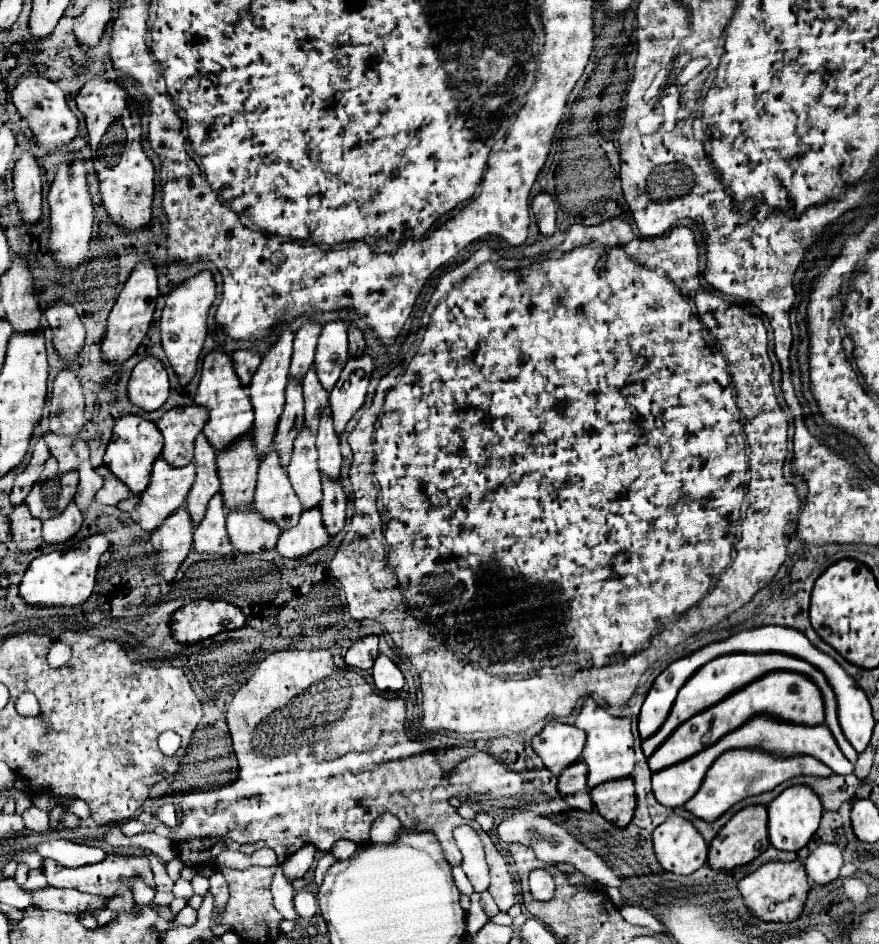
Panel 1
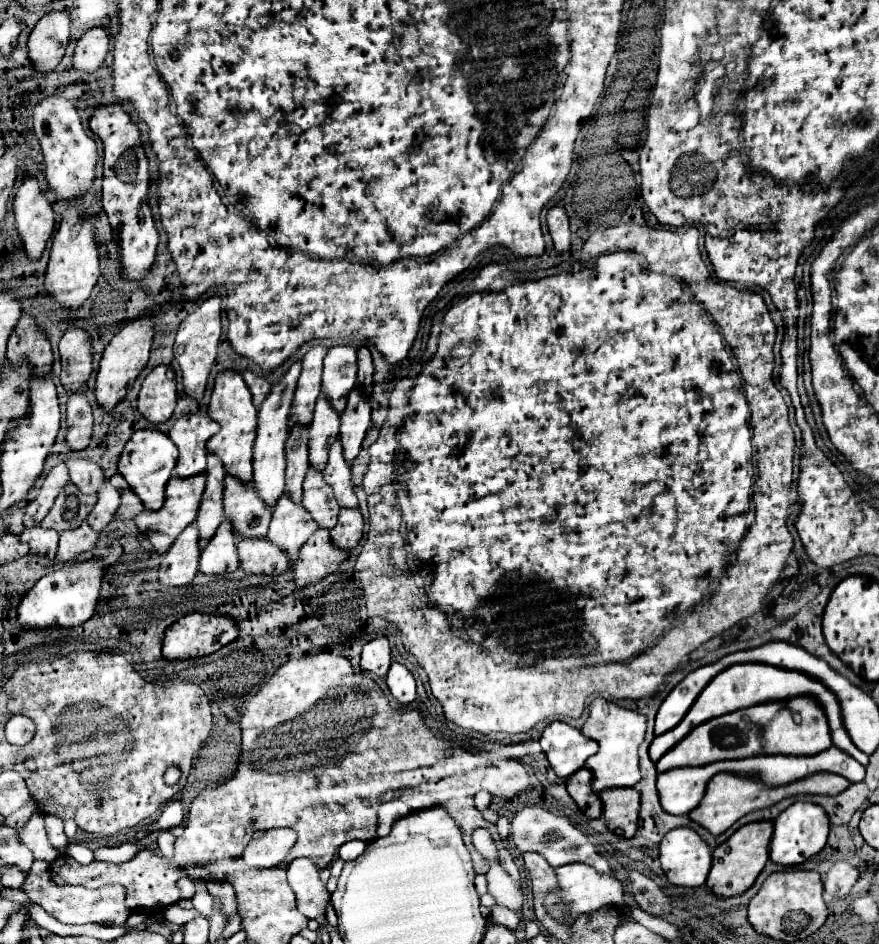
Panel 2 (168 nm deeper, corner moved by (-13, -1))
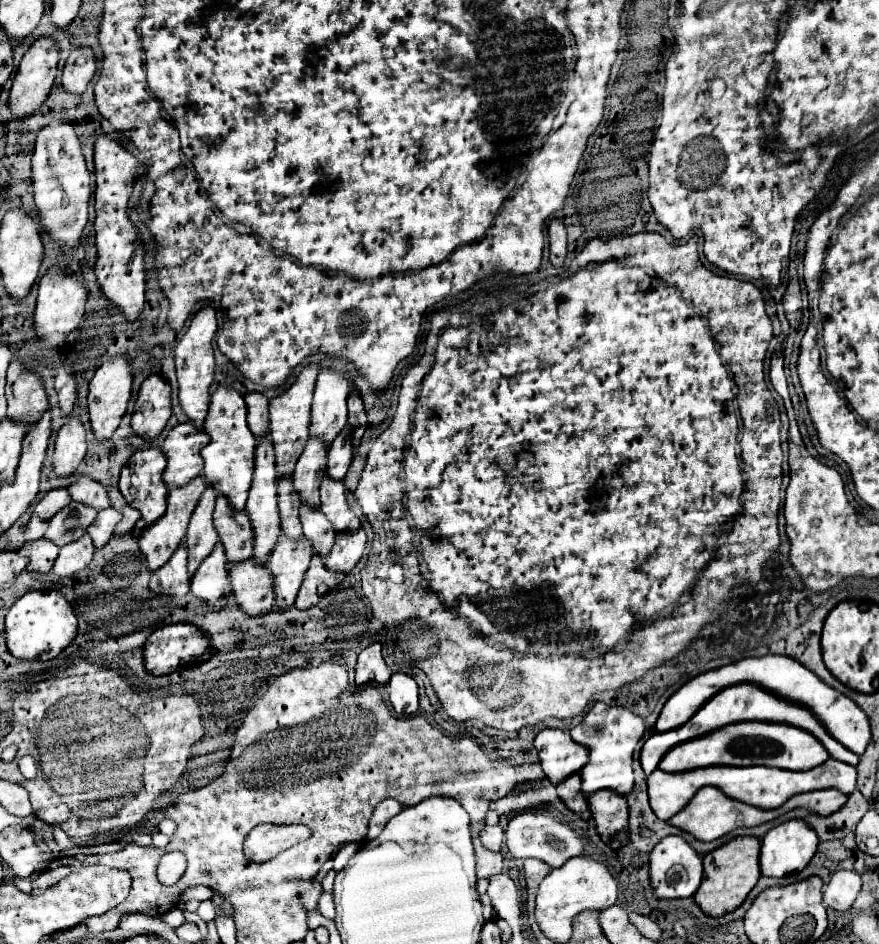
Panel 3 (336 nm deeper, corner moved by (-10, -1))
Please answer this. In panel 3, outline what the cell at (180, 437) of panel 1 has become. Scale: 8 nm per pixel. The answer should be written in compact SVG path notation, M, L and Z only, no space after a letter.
M181 423L173 427L161 447L167 457L163 481L169 487L183 487L203 471L201 449L209 443L209 435L193 427L193 423Z

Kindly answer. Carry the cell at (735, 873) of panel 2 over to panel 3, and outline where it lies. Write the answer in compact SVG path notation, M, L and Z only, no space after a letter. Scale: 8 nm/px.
M737 837L729 843L721 845L713 853L707 853L703 857L703 881L697 893L693 895L695 903L701 907L701 911L709 917L723 917L731 911L735 911L749 891L755 887L759 873L759 839L757 837Z

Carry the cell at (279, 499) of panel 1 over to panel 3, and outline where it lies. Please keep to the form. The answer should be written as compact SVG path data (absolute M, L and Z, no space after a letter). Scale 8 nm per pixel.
M281 535L277 547L273 549L273 555L269 557L269 573L273 577L273 589L275 589L275 609L285 611L293 607L297 591L303 583L305 571L311 561L311 547L305 543L305 537L299 541L285 539Z

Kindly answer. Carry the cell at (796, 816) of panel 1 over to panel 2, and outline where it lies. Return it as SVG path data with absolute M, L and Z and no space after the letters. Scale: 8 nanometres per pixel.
M796 801L774 819L770 859L780 865L798 865L822 851L828 839L828 831L830 831L830 819L824 807L810 803L810 801Z

